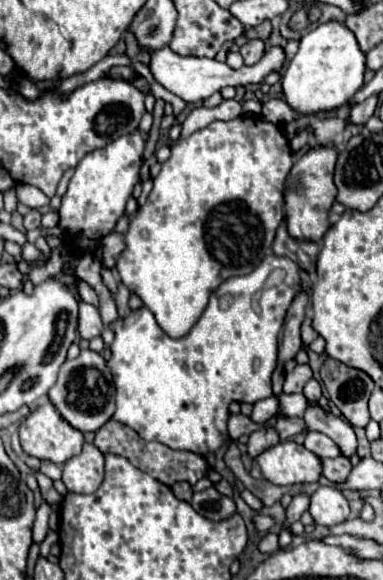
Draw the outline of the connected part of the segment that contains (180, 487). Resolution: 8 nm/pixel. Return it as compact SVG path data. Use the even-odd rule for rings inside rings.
M178 482L172 487L172 491L174 495L183 501L190 502L193 489L192 486L188 482Z

